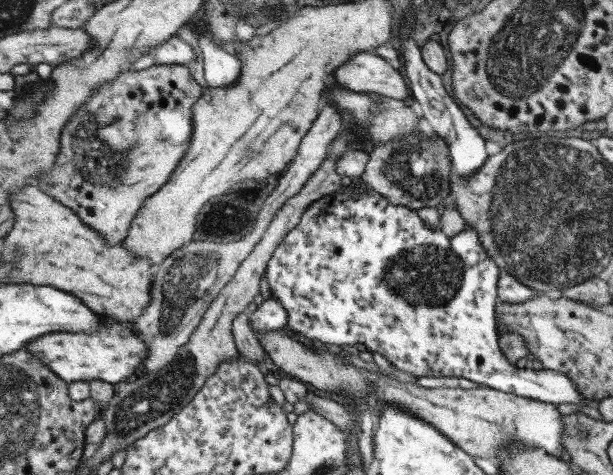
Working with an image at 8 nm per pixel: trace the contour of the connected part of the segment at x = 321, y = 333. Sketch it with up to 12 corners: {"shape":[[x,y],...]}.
{"shape":[[349,186],[263,269],[285,329],[419,377],[583,405],[498,348],[465,225]]}

